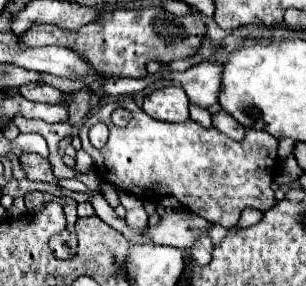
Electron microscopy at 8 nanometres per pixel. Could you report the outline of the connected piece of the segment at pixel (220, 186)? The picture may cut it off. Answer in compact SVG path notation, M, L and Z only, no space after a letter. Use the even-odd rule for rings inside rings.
M124 96L120 100L104 104L96 114L92 114L82 124L78 136L82 140L82 150L86 150L92 156L96 172L104 182L110 182L128 194L136 194L136 190L138 190L138 196L144 200L154 198L154 196L166 196L166 194L176 196L188 210L200 214L208 222L218 222L224 228L236 226L244 208L256 208L260 212L266 212L268 208L272 208L276 204L274 190L270 188L270 184L272 184L272 172L276 168L276 158L278 158L278 154L276 154L278 140L274 136L270 136L268 132L248 128L246 138L242 142L236 142L236 140L224 136L222 132L216 132L216 128L202 128L200 124L196 124L192 120L182 122L182 124L154 120L142 108L138 108L130 96ZM122 106L132 112L132 120L128 122L128 126L118 128L112 124L110 116L116 108L122 108ZM96 122L104 122L110 128L110 138L102 150L96 150L88 142L88 130Z

